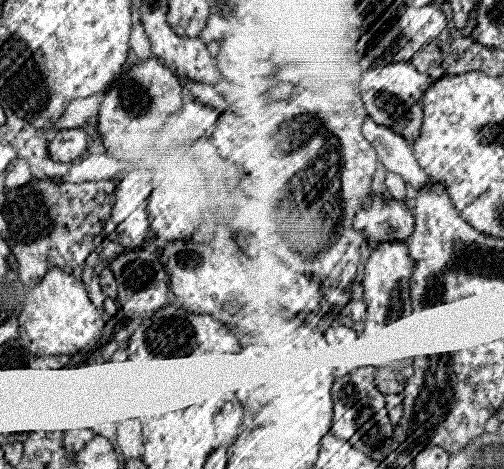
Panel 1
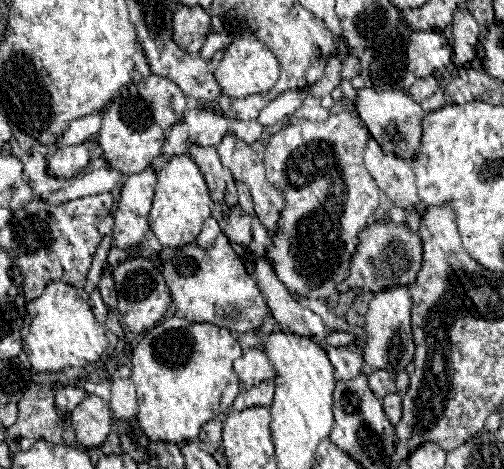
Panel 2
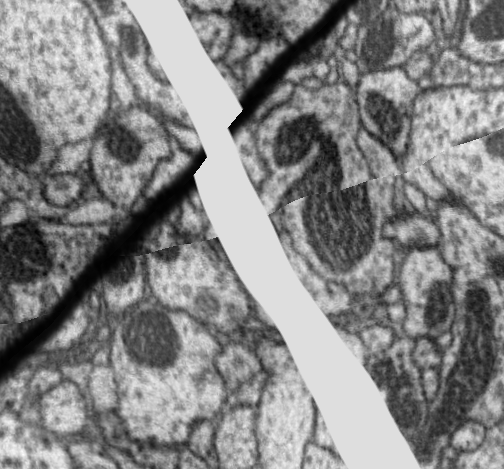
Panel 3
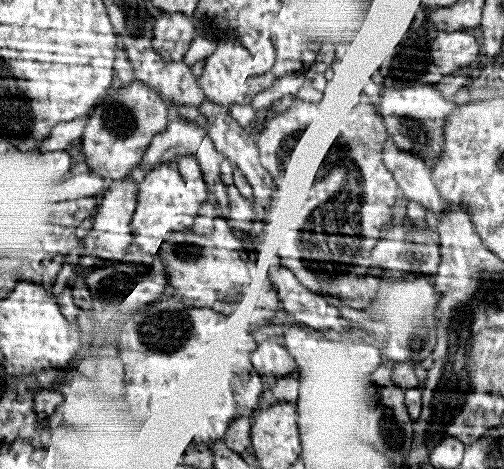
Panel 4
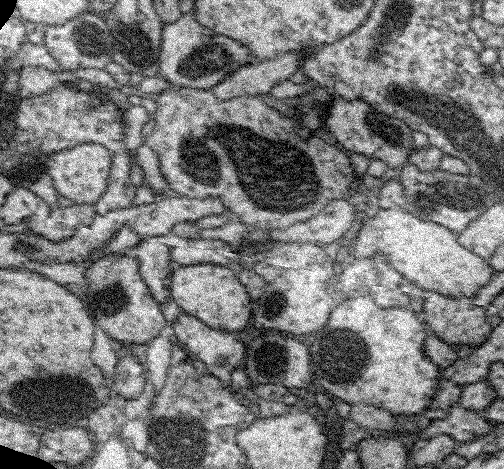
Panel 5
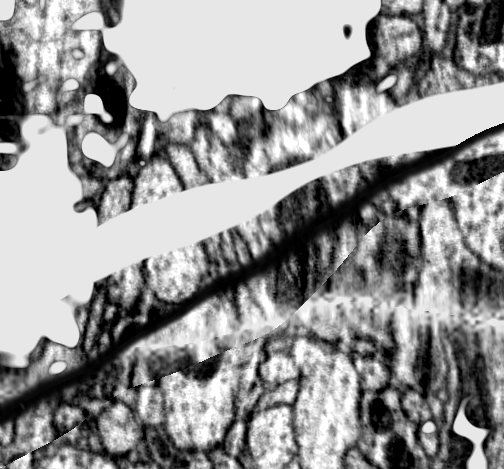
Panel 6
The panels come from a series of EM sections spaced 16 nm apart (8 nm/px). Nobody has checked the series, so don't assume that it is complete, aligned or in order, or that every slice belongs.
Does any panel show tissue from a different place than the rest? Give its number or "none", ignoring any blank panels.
none

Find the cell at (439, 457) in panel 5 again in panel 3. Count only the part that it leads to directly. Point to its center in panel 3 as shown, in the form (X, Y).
(88, 454)

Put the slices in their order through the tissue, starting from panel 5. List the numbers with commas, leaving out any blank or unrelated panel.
5, 3, 1, 4, 6, 2

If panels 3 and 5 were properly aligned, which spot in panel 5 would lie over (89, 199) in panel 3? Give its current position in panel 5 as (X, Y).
(146, 358)

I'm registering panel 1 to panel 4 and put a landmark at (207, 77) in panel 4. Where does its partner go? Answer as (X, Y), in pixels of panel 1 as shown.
(225, 57)

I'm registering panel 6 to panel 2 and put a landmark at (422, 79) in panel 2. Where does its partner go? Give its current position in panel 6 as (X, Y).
(394, 69)

